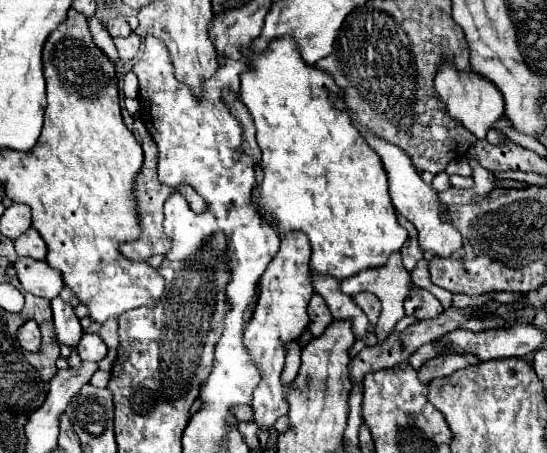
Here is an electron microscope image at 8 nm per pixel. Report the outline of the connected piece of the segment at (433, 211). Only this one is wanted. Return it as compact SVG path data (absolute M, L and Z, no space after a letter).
M357 125L363 133L363 137L367 139L367 143L379 153L381 161L383 161L383 167L387 171L387 177L389 177L389 195L393 199L393 205L397 209L397 213L401 213L407 221L411 221L415 225L415 229L419 231L419 245L423 251L431 249L435 251L439 257L449 257L453 251L461 249L461 235L459 231L451 225L451 223L443 223L441 221L441 201L437 197L437 191L427 185L419 173L415 171L415 167L411 165L411 159L399 151L399 147L391 145L391 143L385 143L383 139L375 139L371 133L367 133L361 125Z

